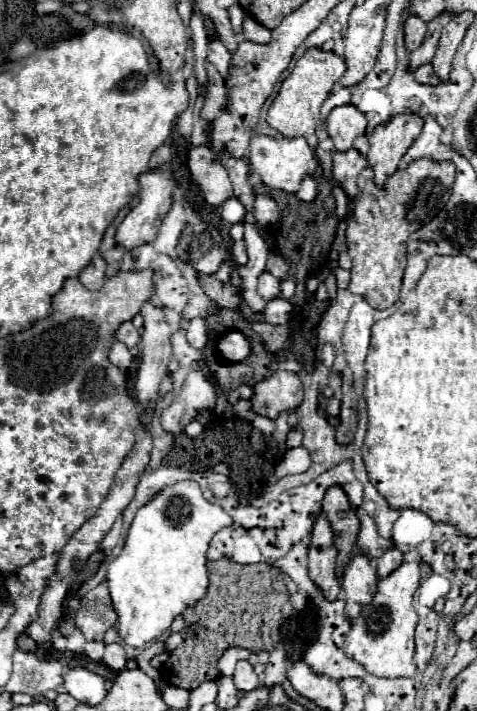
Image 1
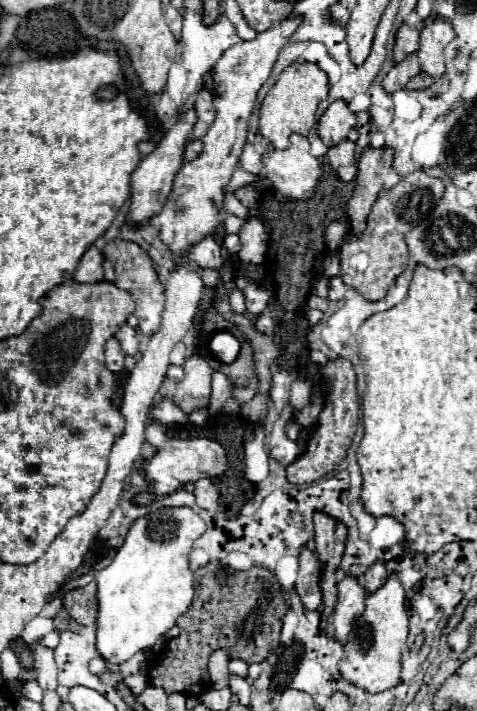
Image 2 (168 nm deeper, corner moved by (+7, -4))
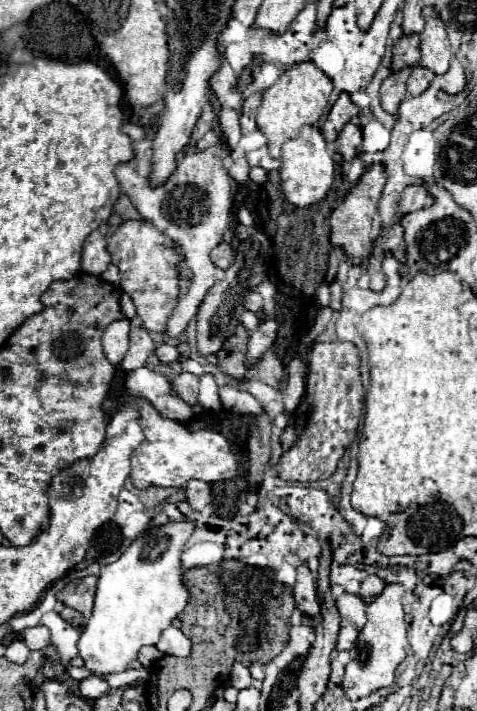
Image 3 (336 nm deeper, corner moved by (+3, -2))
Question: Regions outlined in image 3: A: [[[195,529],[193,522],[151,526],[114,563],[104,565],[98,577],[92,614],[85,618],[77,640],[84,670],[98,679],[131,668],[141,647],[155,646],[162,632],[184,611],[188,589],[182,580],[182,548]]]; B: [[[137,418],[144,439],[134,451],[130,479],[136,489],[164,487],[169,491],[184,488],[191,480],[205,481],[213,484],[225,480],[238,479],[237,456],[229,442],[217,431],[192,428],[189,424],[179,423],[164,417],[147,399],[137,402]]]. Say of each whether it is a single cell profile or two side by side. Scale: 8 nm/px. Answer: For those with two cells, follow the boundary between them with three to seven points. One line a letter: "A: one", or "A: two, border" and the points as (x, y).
A: one
B: one

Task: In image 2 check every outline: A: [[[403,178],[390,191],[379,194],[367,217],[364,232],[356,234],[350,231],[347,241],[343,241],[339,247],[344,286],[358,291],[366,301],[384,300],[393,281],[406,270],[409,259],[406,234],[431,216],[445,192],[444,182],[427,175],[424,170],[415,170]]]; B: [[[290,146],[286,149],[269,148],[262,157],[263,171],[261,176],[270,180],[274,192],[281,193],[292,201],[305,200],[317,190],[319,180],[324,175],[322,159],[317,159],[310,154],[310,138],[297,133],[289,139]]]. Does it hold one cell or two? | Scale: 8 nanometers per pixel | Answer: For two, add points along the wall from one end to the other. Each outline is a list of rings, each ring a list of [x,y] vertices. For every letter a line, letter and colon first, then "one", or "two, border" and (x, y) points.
A: one
B: one

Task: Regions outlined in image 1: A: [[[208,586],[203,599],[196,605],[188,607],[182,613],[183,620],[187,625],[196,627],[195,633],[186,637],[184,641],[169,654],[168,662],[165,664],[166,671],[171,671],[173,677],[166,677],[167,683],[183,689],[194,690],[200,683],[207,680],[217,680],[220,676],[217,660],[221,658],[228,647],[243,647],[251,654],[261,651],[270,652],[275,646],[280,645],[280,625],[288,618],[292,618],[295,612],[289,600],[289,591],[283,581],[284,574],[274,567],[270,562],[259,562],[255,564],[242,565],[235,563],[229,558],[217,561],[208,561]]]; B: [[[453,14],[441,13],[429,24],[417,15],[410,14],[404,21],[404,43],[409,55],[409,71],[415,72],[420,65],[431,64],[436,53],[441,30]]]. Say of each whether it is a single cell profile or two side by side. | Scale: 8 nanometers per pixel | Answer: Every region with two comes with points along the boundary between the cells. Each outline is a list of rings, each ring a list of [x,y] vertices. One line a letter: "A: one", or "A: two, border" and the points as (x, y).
A: one
B: two, border (428, 24), (422, 43), (410, 52)

